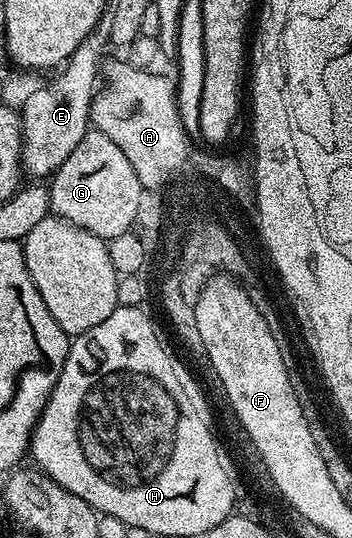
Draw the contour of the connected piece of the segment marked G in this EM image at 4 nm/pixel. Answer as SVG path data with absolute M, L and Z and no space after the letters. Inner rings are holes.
M93 128L86 131L84 140L80 140L72 156L60 164L48 185L51 211L103 240L120 236L120 232L135 225L133 222L138 218L144 197L140 180L136 172L132 172L132 164L128 164L128 156L124 156L104 132Z

